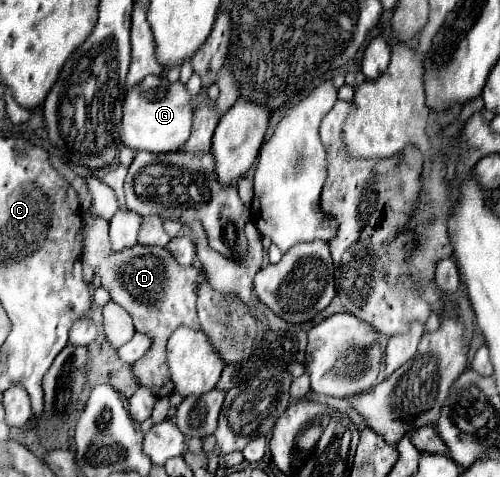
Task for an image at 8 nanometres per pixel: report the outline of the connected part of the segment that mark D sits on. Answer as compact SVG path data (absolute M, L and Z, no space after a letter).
M83 213L83 249L81 261L89 263L95 269L95 279L109 289L111 299L125 307L133 315L135 329L145 333L151 339L149 351L133 365L133 373L141 385L147 385L157 397L167 397L173 393L173 383L165 365L165 345L171 333L179 325L199 329L197 323L197 287L205 281L201 269L189 265L183 267L165 247L147 247L133 245L125 251L111 251L109 243L109 223L105 219L93 219L89 213Z

